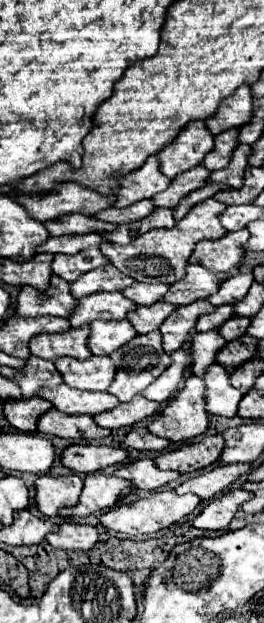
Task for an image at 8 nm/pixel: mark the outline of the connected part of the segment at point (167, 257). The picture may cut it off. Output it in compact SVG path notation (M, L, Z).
M207 199L199 207L193 207L189 215L185 215L173 229L151 229L149 233L143 233L129 245L115 245L115 243L101 243L101 251L111 263L121 269L125 275L133 277L135 281L143 283L167 283L173 285L185 277L187 261L199 241L205 239L221 239L227 231L221 227L219 215L225 211L225 203L217 199Z

